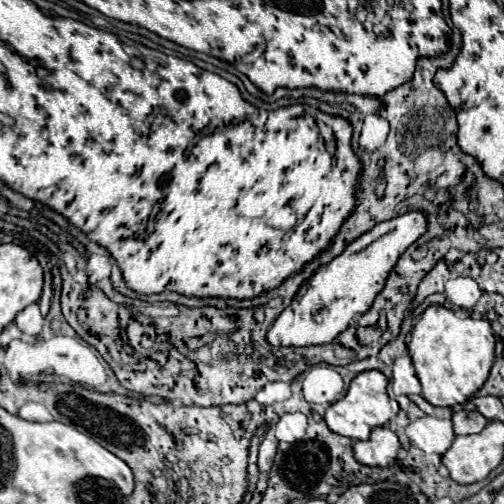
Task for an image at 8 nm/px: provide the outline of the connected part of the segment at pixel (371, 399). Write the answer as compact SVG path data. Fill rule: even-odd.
M376 369L358 373L352 379L346 395L342 399L338 399L336 403L332 403L328 407L328 411L326 411L326 415L324 415L330 431L334 431L338 435L344 435L344 437L350 437L350 439L356 441L356 439L368 439L370 431L374 427L386 425L400 410L397 401L388 397L386 385L388 385L388 379Z

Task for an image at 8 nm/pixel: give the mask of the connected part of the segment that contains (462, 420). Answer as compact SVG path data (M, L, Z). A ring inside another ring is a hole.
M456 411L452 415L454 423L454 433L456 435L470 435L470 433L480 433L486 427L486 419L478 411Z

